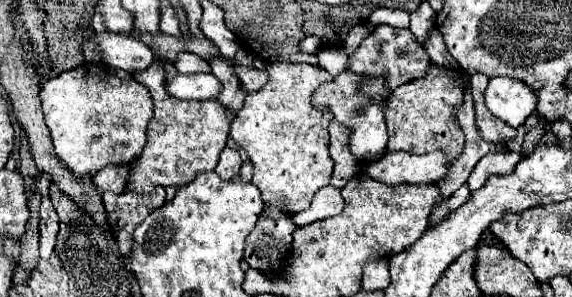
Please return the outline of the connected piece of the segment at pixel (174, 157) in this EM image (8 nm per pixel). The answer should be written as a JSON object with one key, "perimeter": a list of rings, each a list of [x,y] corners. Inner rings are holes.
{"perimeter":[[[155,55],[149,69],[135,73],[135,79],[143,83],[153,97],[153,119],[149,123],[149,139],[141,157],[133,163],[127,187],[137,193],[151,193],[157,185],[181,187],[191,183],[199,173],[213,171],[229,136],[233,123],[231,109],[219,101],[179,101],[165,89],[165,59]]]}

